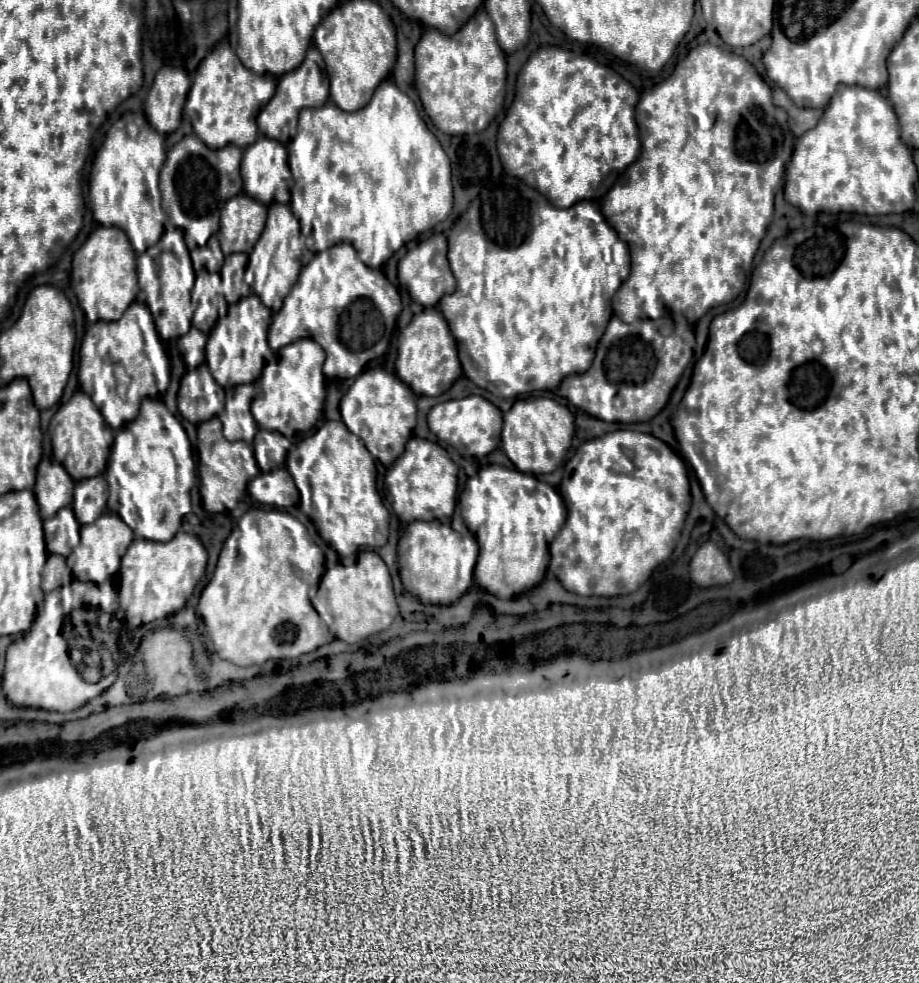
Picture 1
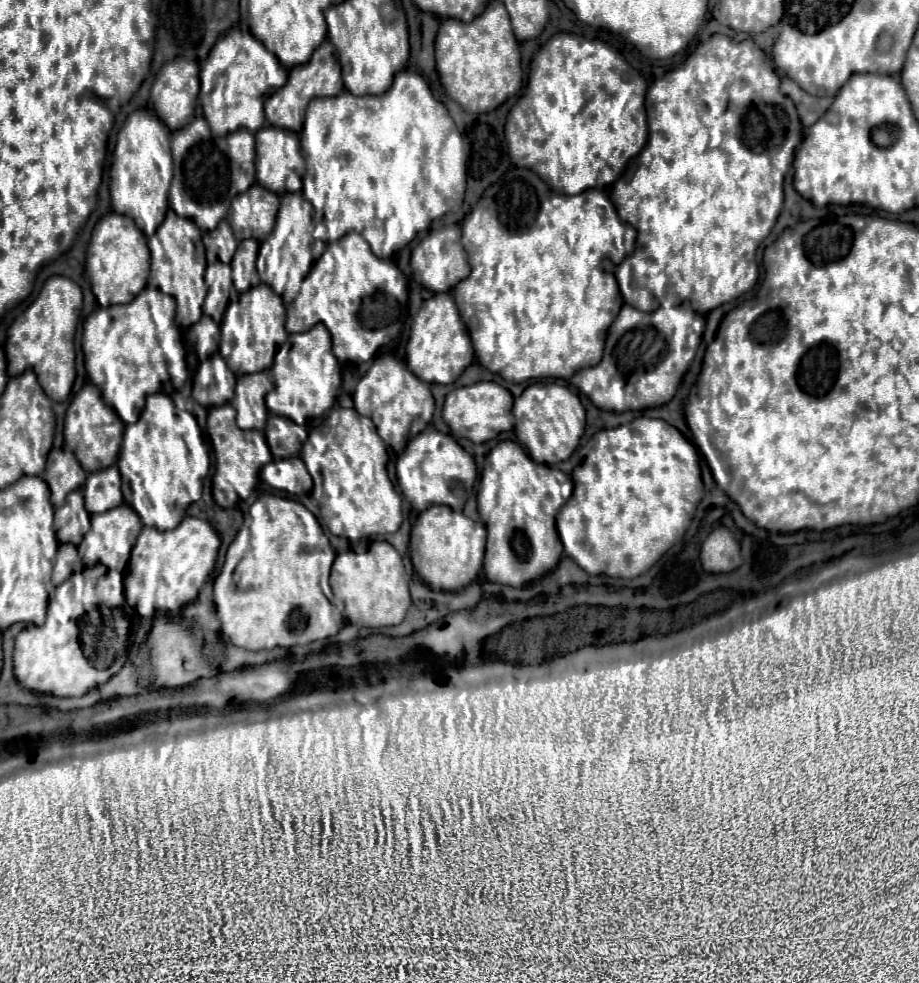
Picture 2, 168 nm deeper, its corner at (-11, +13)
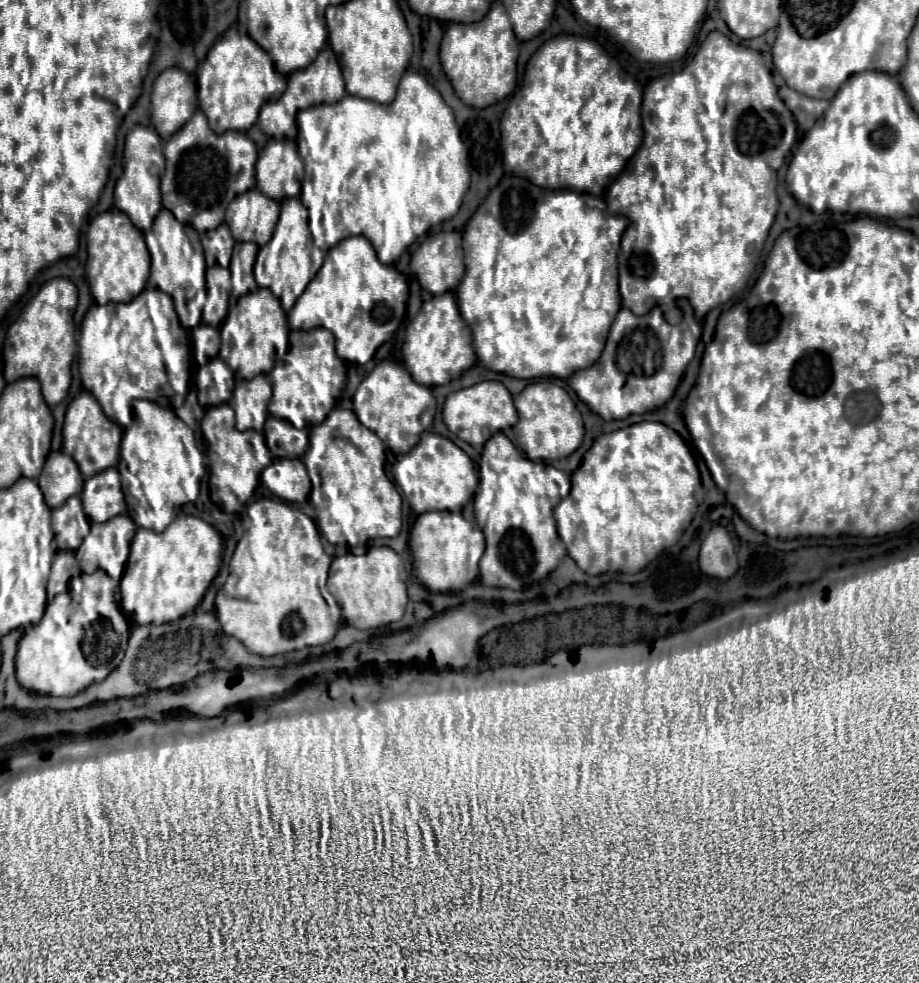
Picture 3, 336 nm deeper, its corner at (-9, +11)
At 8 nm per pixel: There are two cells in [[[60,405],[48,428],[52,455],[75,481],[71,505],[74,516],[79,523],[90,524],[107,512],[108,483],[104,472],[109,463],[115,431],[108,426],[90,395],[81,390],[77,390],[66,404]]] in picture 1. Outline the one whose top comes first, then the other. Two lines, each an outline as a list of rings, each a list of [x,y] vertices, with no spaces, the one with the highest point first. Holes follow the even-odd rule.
[[[77,390],[66,404],[60,405],[48,428],[54,459],[64,466],[67,474],[70,474],[75,482],[104,475],[109,463],[115,431],[108,426],[90,395],[81,390]]]
[[[104,475],[75,482],[71,509],[77,521],[90,524],[107,512],[108,483]]]

